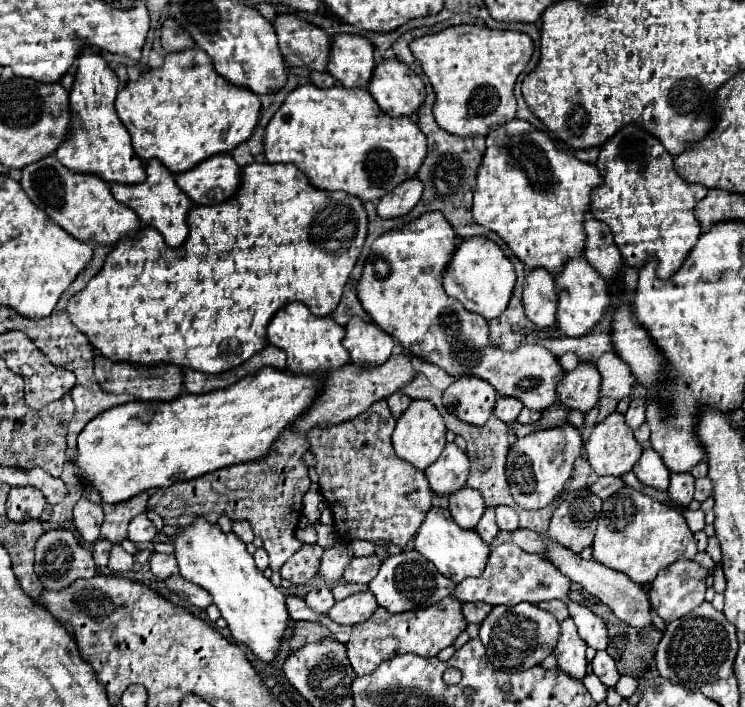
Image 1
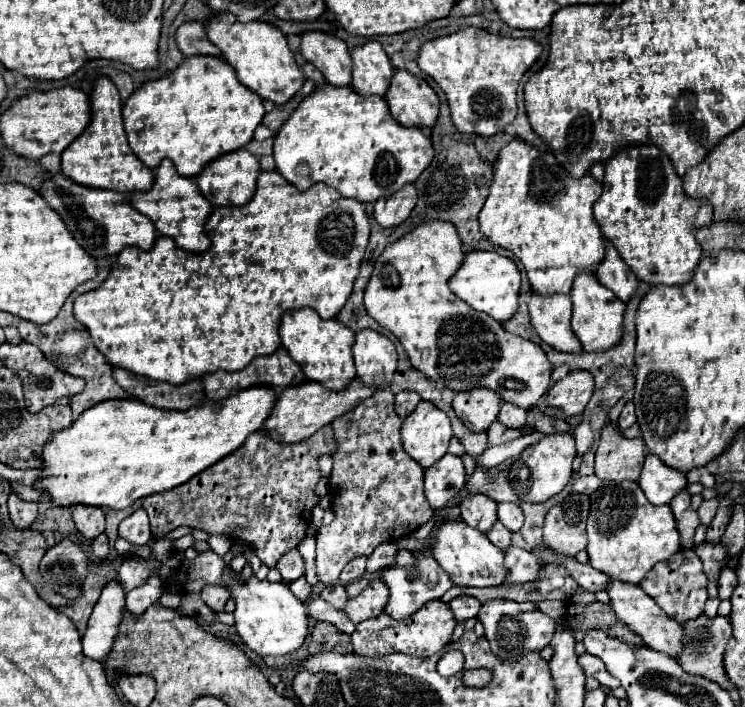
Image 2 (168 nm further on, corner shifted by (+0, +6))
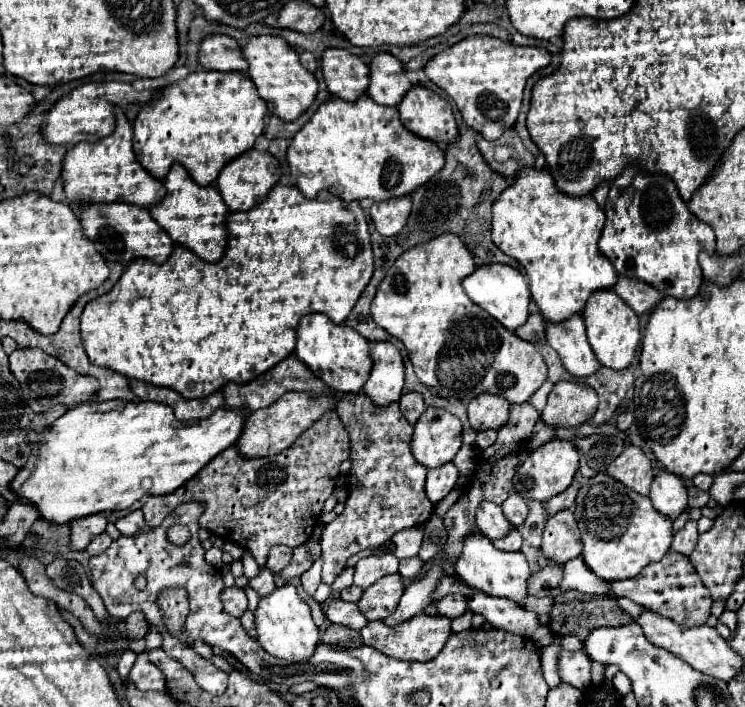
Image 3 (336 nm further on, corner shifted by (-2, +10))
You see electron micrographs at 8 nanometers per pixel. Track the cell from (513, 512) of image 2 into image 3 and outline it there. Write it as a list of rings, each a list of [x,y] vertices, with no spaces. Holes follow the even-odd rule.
[[[511,495],[511,497],[507,497],[505,501],[503,501],[503,513],[505,513],[505,517],[507,517],[507,521],[511,523],[511,525],[521,525],[525,519],[527,519],[527,503],[525,503],[525,499],[521,497],[521,495]]]

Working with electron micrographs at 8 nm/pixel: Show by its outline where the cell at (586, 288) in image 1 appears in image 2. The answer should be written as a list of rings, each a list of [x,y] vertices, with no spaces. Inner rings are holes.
[[[579,273],[575,277],[573,289],[571,289],[571,299],[573,299],[573,317],[571,325],[575,335],[579,337],[581,345],[585,351],[599,351],[599,349],[609,349],[623,337],[623,313],[625,313],[625,303],[613,297],[609,289],[605,289],[593,273]]]

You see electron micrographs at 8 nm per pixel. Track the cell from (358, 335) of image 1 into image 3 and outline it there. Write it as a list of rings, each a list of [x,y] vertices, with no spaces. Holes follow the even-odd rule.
[[[371,341],[371,359],[373,359],[373,367],[363,385],[365,395],[371,397],[371,401],[375,401],[375,405],[389,405],[391,401],[399,401],[399,397],[403,393],[403,377],[405,377],[403,359],[401,359],[399,349],[389,341]]]

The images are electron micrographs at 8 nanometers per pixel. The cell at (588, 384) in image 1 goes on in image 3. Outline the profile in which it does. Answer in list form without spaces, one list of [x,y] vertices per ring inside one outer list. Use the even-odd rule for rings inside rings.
[[[559,381],[549,393],[547,405],[541,411],[541,419],[549,425],[579,427],[595,413],[595,409],[595,389],[575,381]]]

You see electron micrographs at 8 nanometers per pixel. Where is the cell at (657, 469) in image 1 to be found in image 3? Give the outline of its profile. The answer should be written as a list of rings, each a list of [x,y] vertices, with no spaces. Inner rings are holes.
[[[659,469],[659,473],[653,477],[649,499],[659,513],[677,519],[677,515],[687,509],[687,487],[683,477],[667,469]]]

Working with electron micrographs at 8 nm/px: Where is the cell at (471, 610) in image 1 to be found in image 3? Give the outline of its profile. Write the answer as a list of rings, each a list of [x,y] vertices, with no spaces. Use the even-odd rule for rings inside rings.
[[[447,595],[443,599],[439,599],[437,603],[437,613],[443,613],[447,617],[459,617],[467,611],[469,607],[469,599],[467,597],[457,597],[457,595]]]

